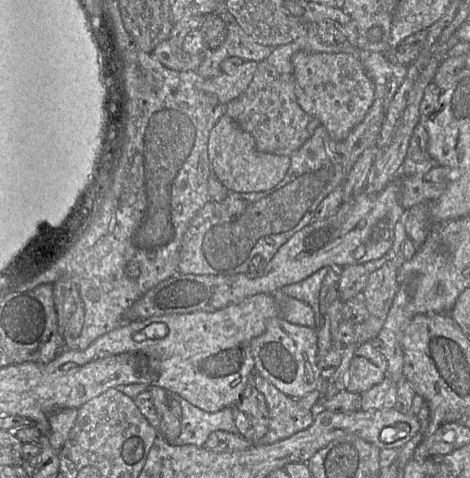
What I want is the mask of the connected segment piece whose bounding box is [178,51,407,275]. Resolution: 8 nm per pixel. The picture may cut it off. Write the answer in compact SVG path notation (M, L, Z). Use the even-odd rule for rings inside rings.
M361 51L360 58L362 58L362 65L364 67L365 73L367 77L372 81L375 90L375 97L372 106L367 112L366 116L348 135L348 137L342 141L333 140L326 128L324 126L319 126L314 131L313 135L291 156L291 164L288 172L286 173L284 179L274 188L261 191L261 192L229 192L228 196L220 202L209 200L204 207L197 213L197 215L190 222L184 236L182 239L181 250L180 250L180 260L179 260L179 268L178 274L195 274L195 275L233 275L240 273L248 273L248 267L256 255L260 255L263 260L268 264L276 252L279 250L281 246L283 246L293 235L297 232L301 231L308 225L310 225L315 220L316 211L321 204L321 202L337 187L343 185L348 174L352 170L353 166L356 164L358 159L364 153L364 151L370 147L377 147L377 139L382 130L382 125L385 121L386 114L389 108L391 101L393 100L394 95L396 94L399 87L402 85L406 75L407 75L407 66L393 64L386 58L384 53L380 52L370 52L370 51Z

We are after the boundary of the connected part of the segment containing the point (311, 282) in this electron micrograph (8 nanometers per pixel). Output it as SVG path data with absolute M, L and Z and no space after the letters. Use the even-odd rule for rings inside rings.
M322 267L308 278L294 284L286 285L279 291L287 296L303 301L311 306L316 326L320 322L320 291L323 279L331 267Z

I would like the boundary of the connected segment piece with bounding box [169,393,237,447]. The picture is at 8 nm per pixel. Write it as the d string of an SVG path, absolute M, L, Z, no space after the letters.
M169 394L182 410L181 432L172 444L203 447L208 436L215 431L237 433L231 407L210 413L193 406L177 394Z

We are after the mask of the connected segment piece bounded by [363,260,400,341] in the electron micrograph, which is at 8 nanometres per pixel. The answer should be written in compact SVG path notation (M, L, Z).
M391 260L380 269L372 272L363 290L368 317L364 324L371 329L372 341L376 338L385 324L388 313L400 287L397 282L399 267L396 260Z

